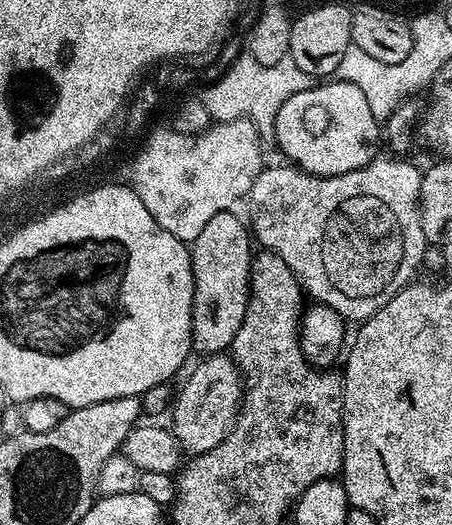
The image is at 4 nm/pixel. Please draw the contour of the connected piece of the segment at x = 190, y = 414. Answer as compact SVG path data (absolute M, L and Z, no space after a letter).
M230 354L208 355L198 360L200 363L191 371L191 376L183 383L183 392L176 394L170 408L170 430L179 442L180 448L192 456L203 455L209 449L223 443L235 416L239 414L239 404L243 402L245 384Z

